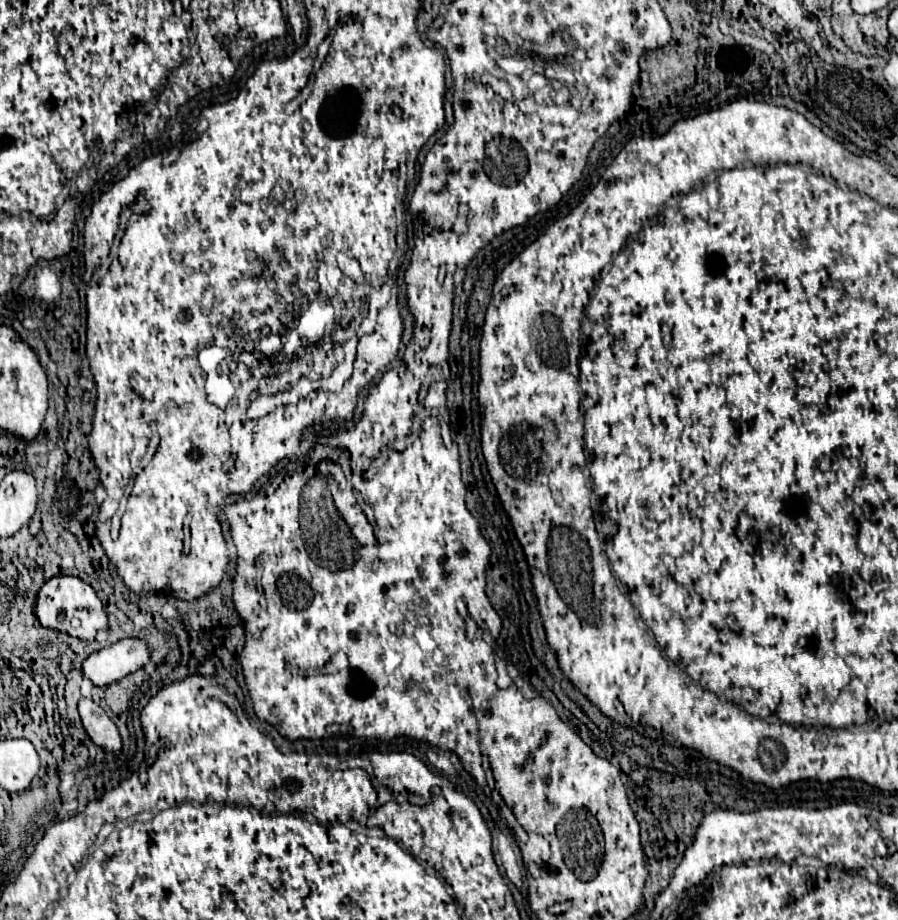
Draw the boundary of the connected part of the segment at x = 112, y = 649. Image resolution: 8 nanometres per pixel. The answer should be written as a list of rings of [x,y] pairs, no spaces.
[[[124,638],[116,644],[90,654],[82,664],[82,674],[94,686],[108,686],[148,664],[150,648],[140,638]]]

